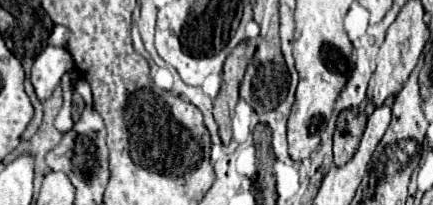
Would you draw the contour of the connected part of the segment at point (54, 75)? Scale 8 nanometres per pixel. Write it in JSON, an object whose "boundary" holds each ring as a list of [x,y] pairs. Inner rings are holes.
{"boundary":[[[47,45],[35,59],[31,69],[31,83],[37,91],[37,97],[45,101],[51,97],[53,89],[61,83],[61,77],[67,69],[73,67],[73,57],[65,47]]]}

